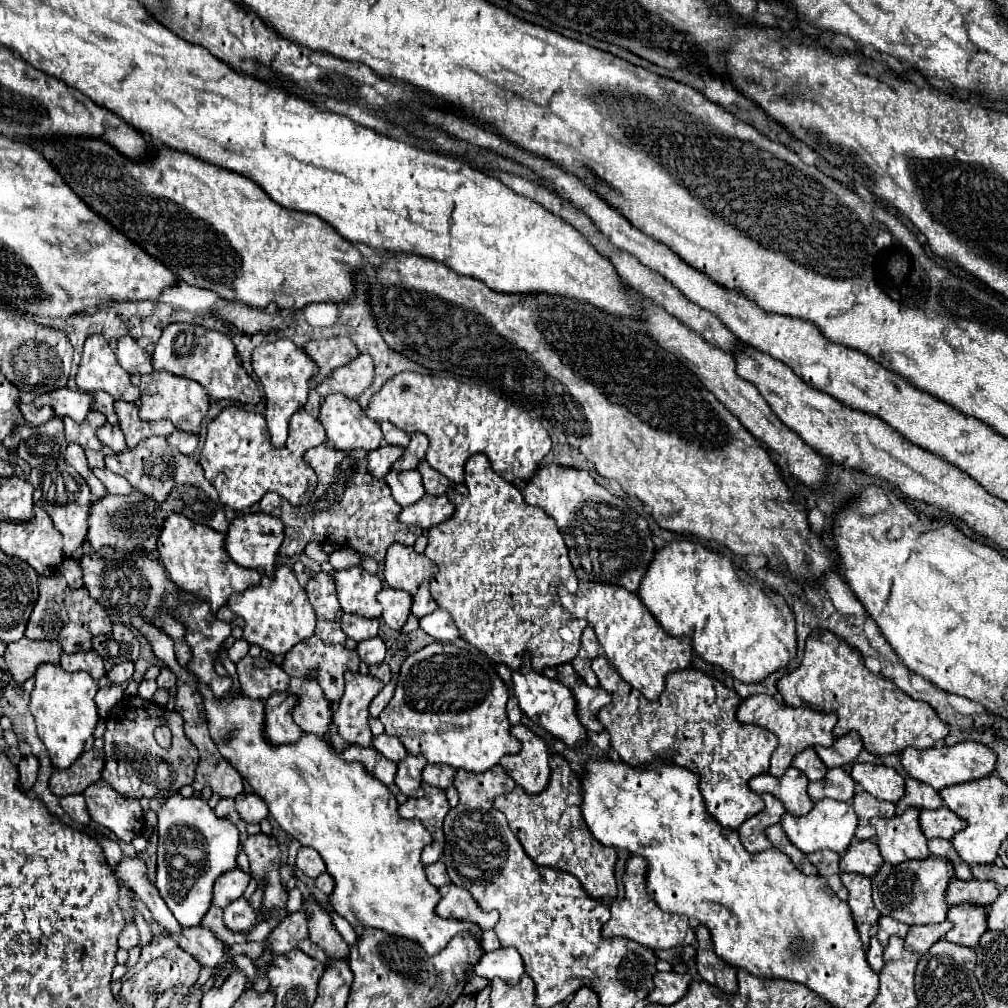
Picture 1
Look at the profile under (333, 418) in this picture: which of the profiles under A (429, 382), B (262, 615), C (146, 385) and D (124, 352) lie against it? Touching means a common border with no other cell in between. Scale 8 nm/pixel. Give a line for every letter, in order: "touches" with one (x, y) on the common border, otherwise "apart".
A: touches (370, 417)
B: apart
C: apart
D: apart

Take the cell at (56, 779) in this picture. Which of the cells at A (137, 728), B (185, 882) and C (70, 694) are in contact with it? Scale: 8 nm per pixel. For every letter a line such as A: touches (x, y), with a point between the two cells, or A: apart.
A: touches (103, 763)
B: apart
C: touches (70, 765)

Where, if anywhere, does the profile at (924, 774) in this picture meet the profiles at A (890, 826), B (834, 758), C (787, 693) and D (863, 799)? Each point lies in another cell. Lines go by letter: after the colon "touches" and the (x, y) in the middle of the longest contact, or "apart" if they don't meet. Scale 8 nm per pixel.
A: apart
B: apart
C: touches (917, 748)
D: apart

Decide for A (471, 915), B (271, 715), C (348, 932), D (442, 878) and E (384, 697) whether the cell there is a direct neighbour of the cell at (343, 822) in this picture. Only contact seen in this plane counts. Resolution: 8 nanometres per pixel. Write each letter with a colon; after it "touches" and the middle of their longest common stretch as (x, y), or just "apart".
A: touches (454, 917)
B: touches (266, 739)
C: touches (344, 918)
D: touches (428, 879)
E: apart

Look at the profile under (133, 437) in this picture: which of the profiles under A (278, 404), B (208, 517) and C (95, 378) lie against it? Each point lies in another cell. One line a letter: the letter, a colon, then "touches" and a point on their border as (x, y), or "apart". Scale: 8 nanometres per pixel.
A: apart
B: apart
C: touches (126, 401)

